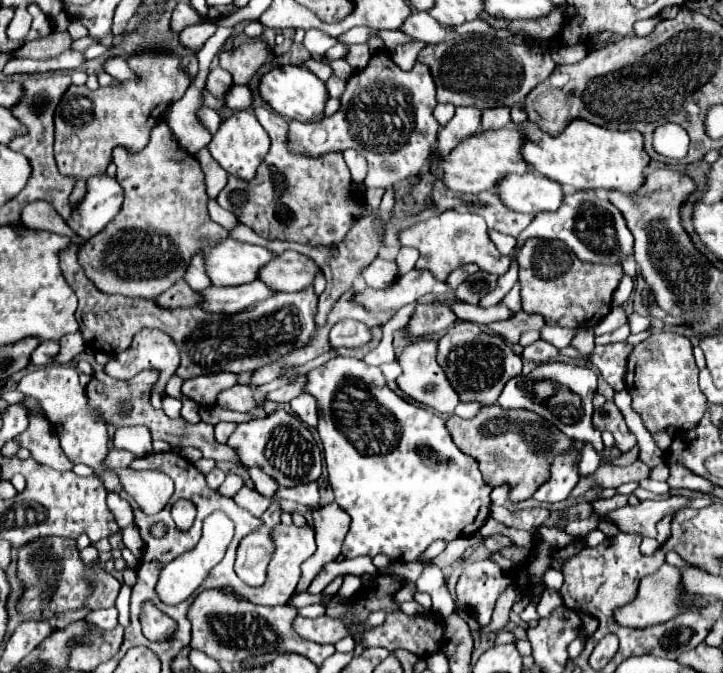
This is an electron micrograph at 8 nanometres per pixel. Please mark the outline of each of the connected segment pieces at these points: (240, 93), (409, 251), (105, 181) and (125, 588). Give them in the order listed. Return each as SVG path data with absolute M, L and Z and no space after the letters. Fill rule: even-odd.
M231 85L223 95L223 103L233 111L247 109L251 105L251 91L245 85Z
M402 247L396 259L398 266L399 275L405 275L412 269L414 269L415 264L419 258L419 252L417 249L412 247Z
M95 175L87 179L87 191L73 207L65 221L75 235L89 239L97 235L121 209L123 189L117 179L109 175Z
M123 583L121 591L117 595L117 601L115 601L115 607L119 611L119 624L123 627L129 625L129 595L131 595L131 587L127 583Z

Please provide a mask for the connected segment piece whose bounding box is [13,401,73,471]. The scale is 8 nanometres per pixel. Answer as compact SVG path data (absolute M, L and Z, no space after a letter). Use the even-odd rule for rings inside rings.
M23 401L21 405L27 411L29 427L23 433L19 433L17 437L13 437L19 443L19 447L29 449L37 463L47 465L55 471L73 469L73 463L67 459L67 455L59 447L57 433L51 429L51 423L45 419L41 405L39 403L29 405L27 401Z

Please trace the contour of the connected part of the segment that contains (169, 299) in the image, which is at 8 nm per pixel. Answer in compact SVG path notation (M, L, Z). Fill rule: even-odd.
M177 281L171 289L161 293L153 301L163 309L173 309L173 307L193 307L199 303L199 299L201 299L199 293L193 291L185 281Z

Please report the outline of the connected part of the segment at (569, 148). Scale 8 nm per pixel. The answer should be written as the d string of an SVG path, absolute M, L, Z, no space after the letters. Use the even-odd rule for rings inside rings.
M573 119L559 139L555 139L531 121L523 121L519 127L525 139L521 147L525 163L561 185L573 185L575 189L619 189L623 193L635 193L643 185L649 155L643 149L639 131L613 131L583 119Z

